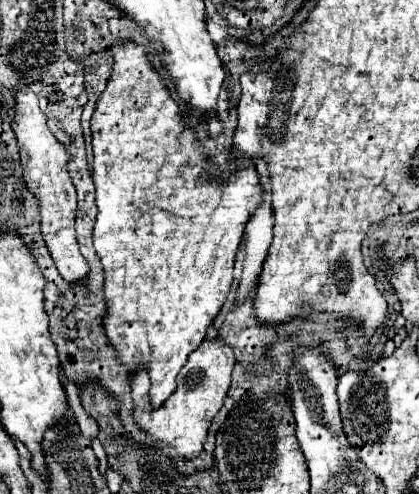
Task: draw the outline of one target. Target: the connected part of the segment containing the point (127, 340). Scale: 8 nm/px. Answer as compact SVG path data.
M123 42L117 44L113 48L113 70L111 76L107 80L107 88L103 90L103 94L97 100L93 118L91 118L91 130L93 130L93 152L95 152L95 162L93 162L93 182L97 188L97 222L95 222L95 230L93 230L93 246L97 256L101 258L103 270L105 270L105 312L101 316L101 326L105 330L105 338L109 342L109 346L119 352L117 360L127 368L127 376L133 378L139 372L139 366L147 370L149 378L151 378L151 388L149 388L149 400L151 400L151 408L157 408L161 402L165 402L173 390L175 390L175 378L181 370L181 366L187 362L187 356L197 350L205 338L207 328L213 324L215 316L219 314L221 306L227 300L227 294L231 290L231 282L233 282L233 262L235 262L235 254L237 248L241 244L243 232L245 232L245 224L249 222L251 212L261 204L263 200L263 192L267 190L263 186L261 176L257 174L255 168L245 168L241 172L237 172L227 184L223 186L215 186L209 180L205 180L201 176L203 168L205 168L205 154L203 148L195 142L193 132L187 126L187 120L179 114L179 104L171 98L171 94L167 92L163 80L159 78L159 74L153 70L151 62L147 60L147 52L143 46L137 46L133 42Z

